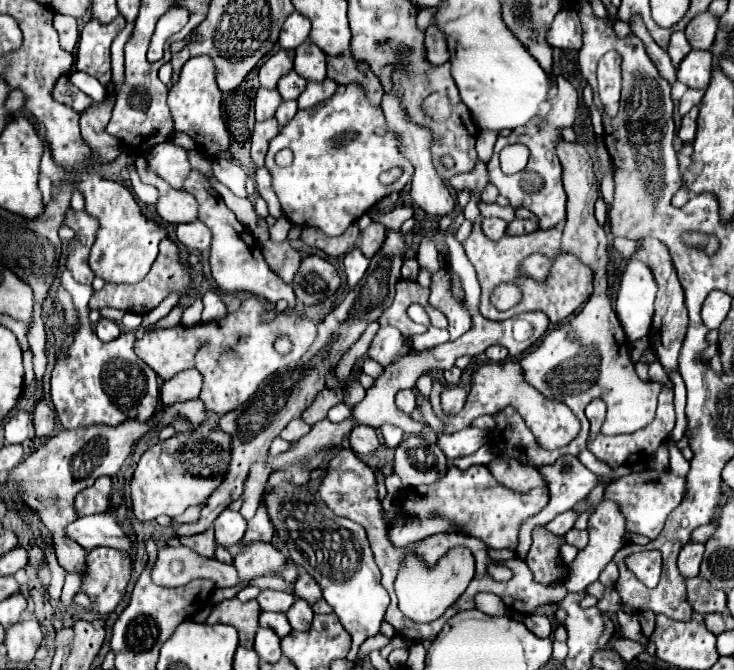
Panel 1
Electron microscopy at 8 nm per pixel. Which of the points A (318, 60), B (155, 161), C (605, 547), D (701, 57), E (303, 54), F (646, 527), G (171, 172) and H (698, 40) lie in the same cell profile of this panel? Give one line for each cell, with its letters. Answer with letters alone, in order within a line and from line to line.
A E
B G
C
D
F
H

